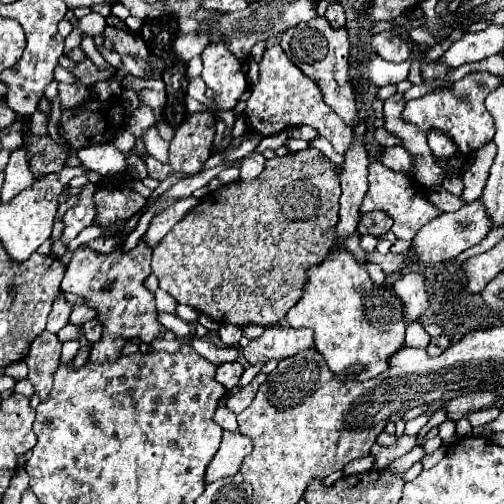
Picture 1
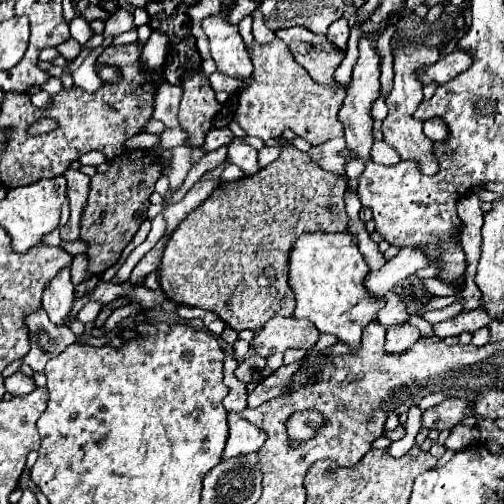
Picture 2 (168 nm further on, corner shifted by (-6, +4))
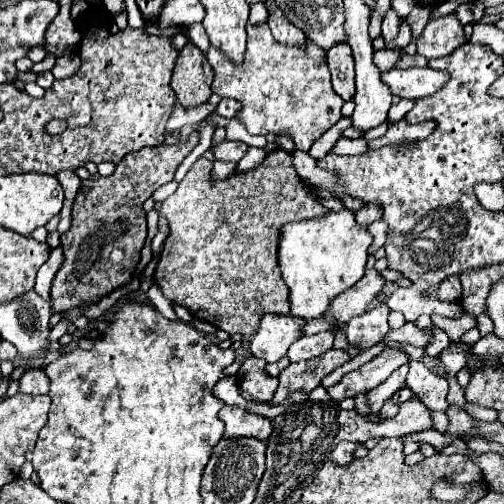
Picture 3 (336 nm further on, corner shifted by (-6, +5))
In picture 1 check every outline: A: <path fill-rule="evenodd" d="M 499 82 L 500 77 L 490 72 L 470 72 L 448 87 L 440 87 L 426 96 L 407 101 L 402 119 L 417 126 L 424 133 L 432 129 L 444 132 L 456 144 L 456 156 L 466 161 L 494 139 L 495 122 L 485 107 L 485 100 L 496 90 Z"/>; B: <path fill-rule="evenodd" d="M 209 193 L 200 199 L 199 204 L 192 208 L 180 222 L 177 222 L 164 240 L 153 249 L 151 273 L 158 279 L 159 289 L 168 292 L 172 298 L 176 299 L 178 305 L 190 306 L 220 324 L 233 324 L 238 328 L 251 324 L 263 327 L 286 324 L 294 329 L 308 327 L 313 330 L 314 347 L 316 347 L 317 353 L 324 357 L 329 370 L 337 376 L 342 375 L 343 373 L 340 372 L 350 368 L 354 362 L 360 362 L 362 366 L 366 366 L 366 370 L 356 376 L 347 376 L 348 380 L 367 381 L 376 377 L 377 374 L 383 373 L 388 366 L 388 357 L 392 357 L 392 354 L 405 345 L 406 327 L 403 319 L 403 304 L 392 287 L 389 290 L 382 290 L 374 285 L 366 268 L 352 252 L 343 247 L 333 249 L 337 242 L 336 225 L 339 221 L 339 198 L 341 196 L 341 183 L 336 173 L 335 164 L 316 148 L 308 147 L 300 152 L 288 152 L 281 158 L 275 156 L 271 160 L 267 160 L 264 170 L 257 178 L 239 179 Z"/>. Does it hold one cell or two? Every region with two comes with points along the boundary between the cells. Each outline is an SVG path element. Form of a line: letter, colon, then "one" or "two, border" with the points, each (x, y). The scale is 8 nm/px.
A: one
B: two, border (332, 248), (305, 273), (302, 293), (284, 315), (284, 323)

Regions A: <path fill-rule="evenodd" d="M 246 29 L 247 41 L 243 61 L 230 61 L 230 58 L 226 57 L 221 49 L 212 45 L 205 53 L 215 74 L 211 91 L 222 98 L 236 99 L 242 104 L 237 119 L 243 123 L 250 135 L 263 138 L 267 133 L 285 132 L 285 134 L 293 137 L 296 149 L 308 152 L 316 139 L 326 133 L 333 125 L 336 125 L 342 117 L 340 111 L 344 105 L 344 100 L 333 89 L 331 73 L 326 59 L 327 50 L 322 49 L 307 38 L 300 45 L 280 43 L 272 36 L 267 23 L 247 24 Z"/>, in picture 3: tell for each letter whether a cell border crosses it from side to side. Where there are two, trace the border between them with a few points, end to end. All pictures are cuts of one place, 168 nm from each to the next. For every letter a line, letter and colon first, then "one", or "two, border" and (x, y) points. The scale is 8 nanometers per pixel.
A: one

